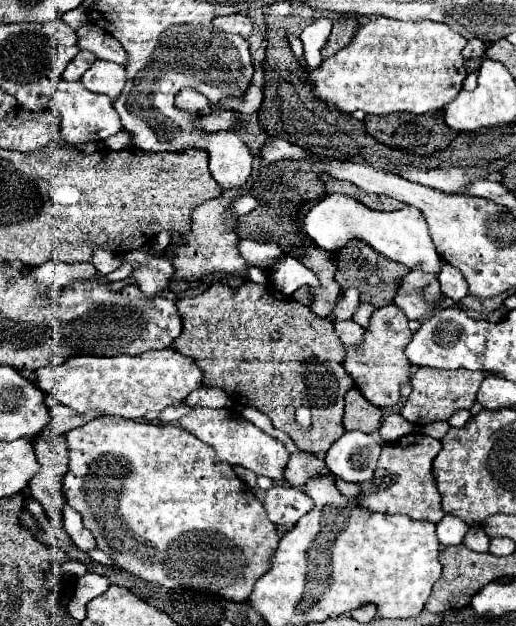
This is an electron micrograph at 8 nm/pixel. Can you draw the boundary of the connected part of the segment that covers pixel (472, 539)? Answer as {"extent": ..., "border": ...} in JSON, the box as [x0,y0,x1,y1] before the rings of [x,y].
{"extent":[463,526,489,552],"border":[[[471,526],[469,532],[465,534],[465,540],[463,544],[471,550],[477,550],[477,552],[487,552],[489,548],[489,536],[483,532],[481,526]]]}

